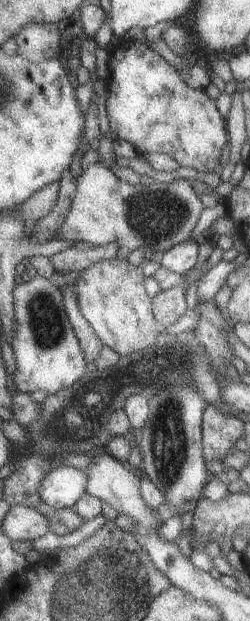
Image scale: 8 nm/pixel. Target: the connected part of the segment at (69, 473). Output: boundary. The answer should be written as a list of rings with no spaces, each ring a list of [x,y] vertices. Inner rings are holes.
[[[55,464],[41,487],[41,499],[51,507],[71,508],[86,494],[87,472],[70,465]]]

